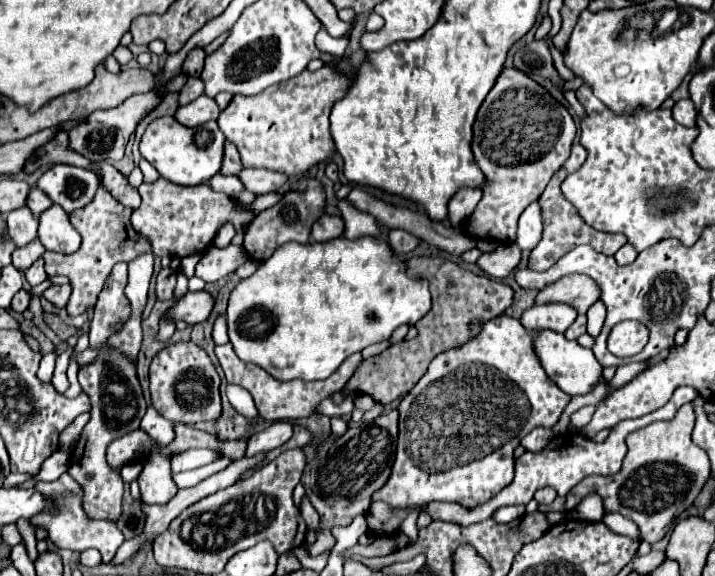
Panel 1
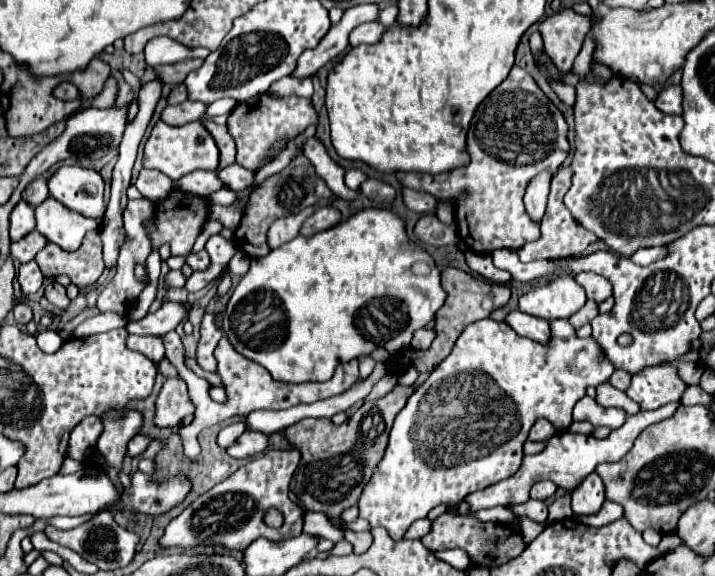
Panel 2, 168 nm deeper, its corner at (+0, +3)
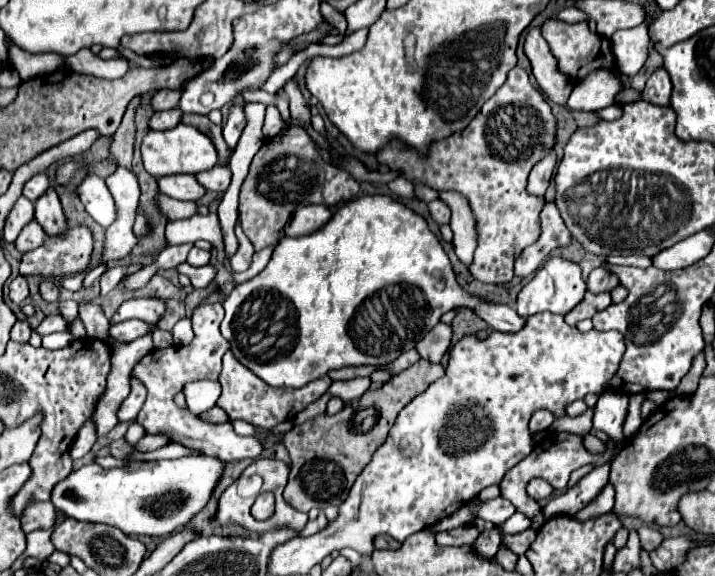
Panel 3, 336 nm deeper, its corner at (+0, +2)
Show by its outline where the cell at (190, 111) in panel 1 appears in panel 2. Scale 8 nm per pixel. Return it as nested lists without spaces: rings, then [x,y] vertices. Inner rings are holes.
[[[184,101],[184,103],[172,105],[172,107],[168,105],[162,111],[162,119],[168,125],[184,125],[184,123],[192,123],[192,121],[202,119],[204,113],[206,113],[204,103],[200,103],[200,101]]]

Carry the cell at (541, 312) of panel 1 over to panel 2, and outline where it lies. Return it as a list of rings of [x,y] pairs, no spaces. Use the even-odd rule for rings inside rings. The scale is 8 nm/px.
[[[560,275],[554,281],[536,287],[520,297],[520,311],[540,319],[566,319],[586,303],[584,289],[572,275]]]

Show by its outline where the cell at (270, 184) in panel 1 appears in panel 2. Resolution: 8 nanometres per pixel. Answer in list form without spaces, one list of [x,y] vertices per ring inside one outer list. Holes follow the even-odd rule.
[[[232,163],[224,169],[216,169],[216,175],[220,175],[220,181],[224,183],[224,187],[228,187],[232,191],[244,191],[250,187],[254,171],[244,169],[238,163]]]

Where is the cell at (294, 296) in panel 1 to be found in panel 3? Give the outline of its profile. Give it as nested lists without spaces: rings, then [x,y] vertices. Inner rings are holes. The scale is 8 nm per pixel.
[[[362,196],[362,198],[356,198],[348,204],[344,204],[332,218],[326,226],[322,226],[320,230],[316,230],[314,234],[308,234],[308,236],[298,236],[298,238],[284,238],[268,266],[254,278],[242,282],[240,286],[236,286],[228,298],[224,300],[224,310],[226,310],[226,316],[220,324],[220,332],[222,336],[230,342],[232,346],[232,352],[234,356],[246,366],[250,368],[254,374],[258,374],[266,384],[270,386],[286,386],[286,388],[302,388],[306,386],[308,382],[312,380],[318,380],[322,376],[326,376],[330,370],[338,370],[338,368],[344,368],[344,366],[358,366],[358,364],[372,364],[372,366],[378,366],[378,364],[388,364],[392,362],[394,358],[398,358],[402,352],[408,352],[416,346],[416,342],[426,334],[430,332],[438,322],[440,322],[440,316],[444,312],[450,312],[458,306],[466,306],[470,302],[470,308],[476,310],[476,314],[486,320],[494,330],[498,332],[508,332],[508,334],[514,334],[516,330],[524,328],[526,324],[526,318],[518,316],[518,312],[512,308],[512,306],[502,306],[502,304],[490,304],[490,302],[484,302],[484,300],[478,300],[474,296],[468,296],[456,282],[454,278],[454,272],[452,272],[452,264],[446,256],[446,252],[442,250],[438,238],[428,230],[428,224],[422,216],[414,214],[410,208],[406,208],[404,204],[400,204],[398,200],[390,198],[390,196]]]

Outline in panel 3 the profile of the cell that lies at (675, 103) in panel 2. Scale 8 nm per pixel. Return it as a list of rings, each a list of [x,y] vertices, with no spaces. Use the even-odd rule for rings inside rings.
[[[660,68],[648,78],[646,88],[642,90],[642,98],[656,106],[670,106],[670,96],[672,96],[670,76],[664,68]]]

